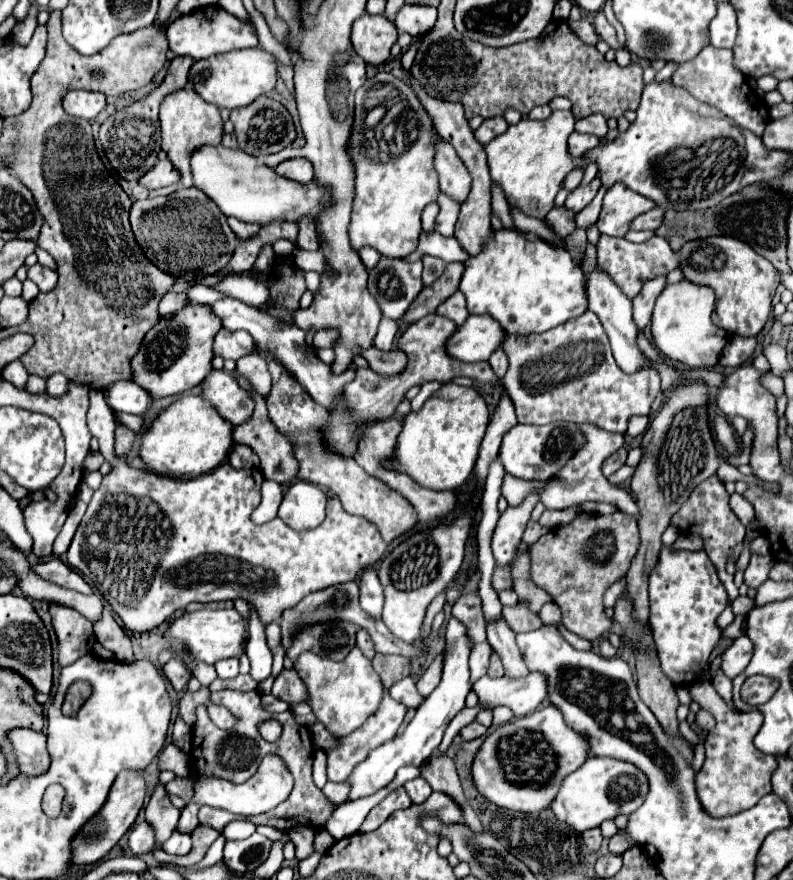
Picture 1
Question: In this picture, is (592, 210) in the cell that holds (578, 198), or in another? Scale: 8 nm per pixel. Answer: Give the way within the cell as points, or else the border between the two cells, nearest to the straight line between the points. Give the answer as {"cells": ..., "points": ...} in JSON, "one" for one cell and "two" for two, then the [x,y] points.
{"cells":"two","points":[[576,213],[580,213],[588,204],[590,204],[590,202],[592,202],[592,200],[596,197],[598,190],[603,185]]}

